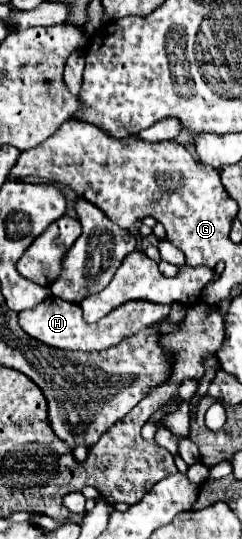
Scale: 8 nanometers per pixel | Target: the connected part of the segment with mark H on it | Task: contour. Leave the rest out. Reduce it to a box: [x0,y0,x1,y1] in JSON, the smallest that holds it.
[19,296,169,352]

